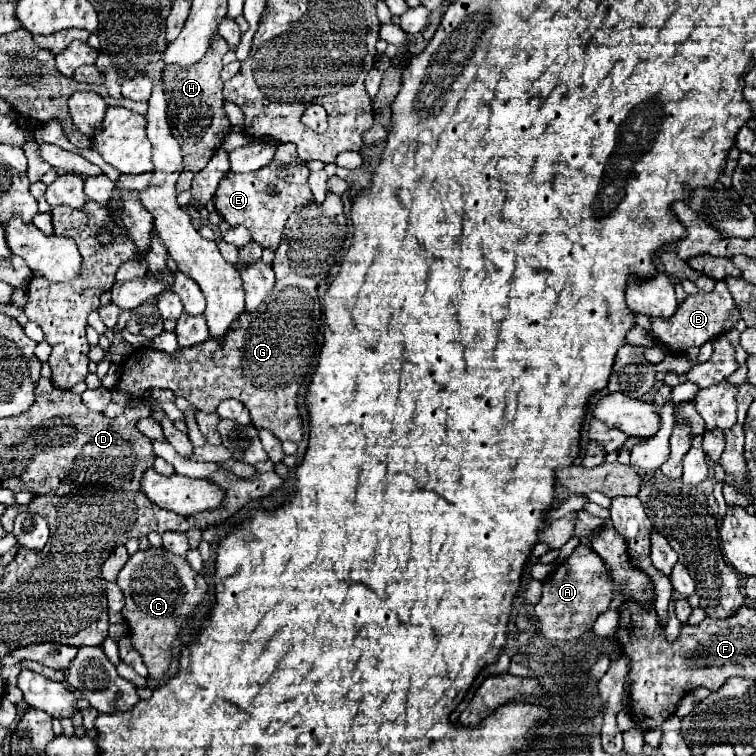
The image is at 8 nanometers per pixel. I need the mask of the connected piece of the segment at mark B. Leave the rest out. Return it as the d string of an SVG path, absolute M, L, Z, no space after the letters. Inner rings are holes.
M717 282L713 292L709 292L709 294L699 290L695 296L687 296L685 302L679 304L677 312L673 316L669 316L667 320L665 318L651 318L651 334L671 354L685 354L689 348L701 346L703 342L733 330L737 320L739 320L739 312L737 312L731 292L727 290L725 282Z

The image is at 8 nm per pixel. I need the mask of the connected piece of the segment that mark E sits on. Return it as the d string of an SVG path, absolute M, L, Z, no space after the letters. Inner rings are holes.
M299 160L297 164L269 164L249 174L229 172L215 192L215 208L225 218L229 226L245 226L251 232L251 240L261 244L261 248L271 248L273 252L279 248L279 242L285 232L287 218L313 202L313 194L309 190L307 178L311 170ZM267 188L275 188L271 194Z

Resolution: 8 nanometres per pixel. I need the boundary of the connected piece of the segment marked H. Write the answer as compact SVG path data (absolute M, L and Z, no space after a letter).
M213 36L209 52L193 64L193 68L177 68L177 72L165 72L165 92L167 92L167 120L171 124L171 134L183 152L183 172L177 180L177 192L191 188L193 174L205 168L211 156L221 148L223 140L231 132L231 122L223 112L223 80L219 76L223 64L221 58L227 54L229 46L221 36Z

